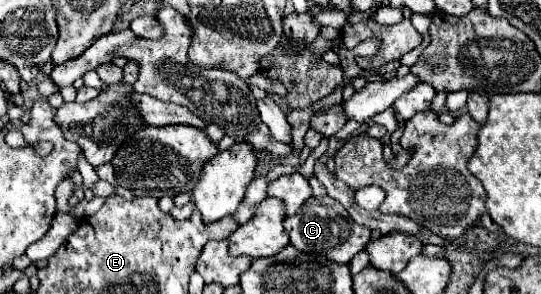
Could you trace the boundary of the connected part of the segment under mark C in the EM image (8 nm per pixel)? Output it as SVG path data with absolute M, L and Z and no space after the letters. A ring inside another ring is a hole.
M311 198L307 200L301 210L295 216L285 218L285 230L291 238L291 244L307 254L321 254L329 260L335 260L339 264L349 264L351 258L359 252L363 252L371 240L371 230L367 226L359 226L355 220L351 220L349 212L333 198Z

